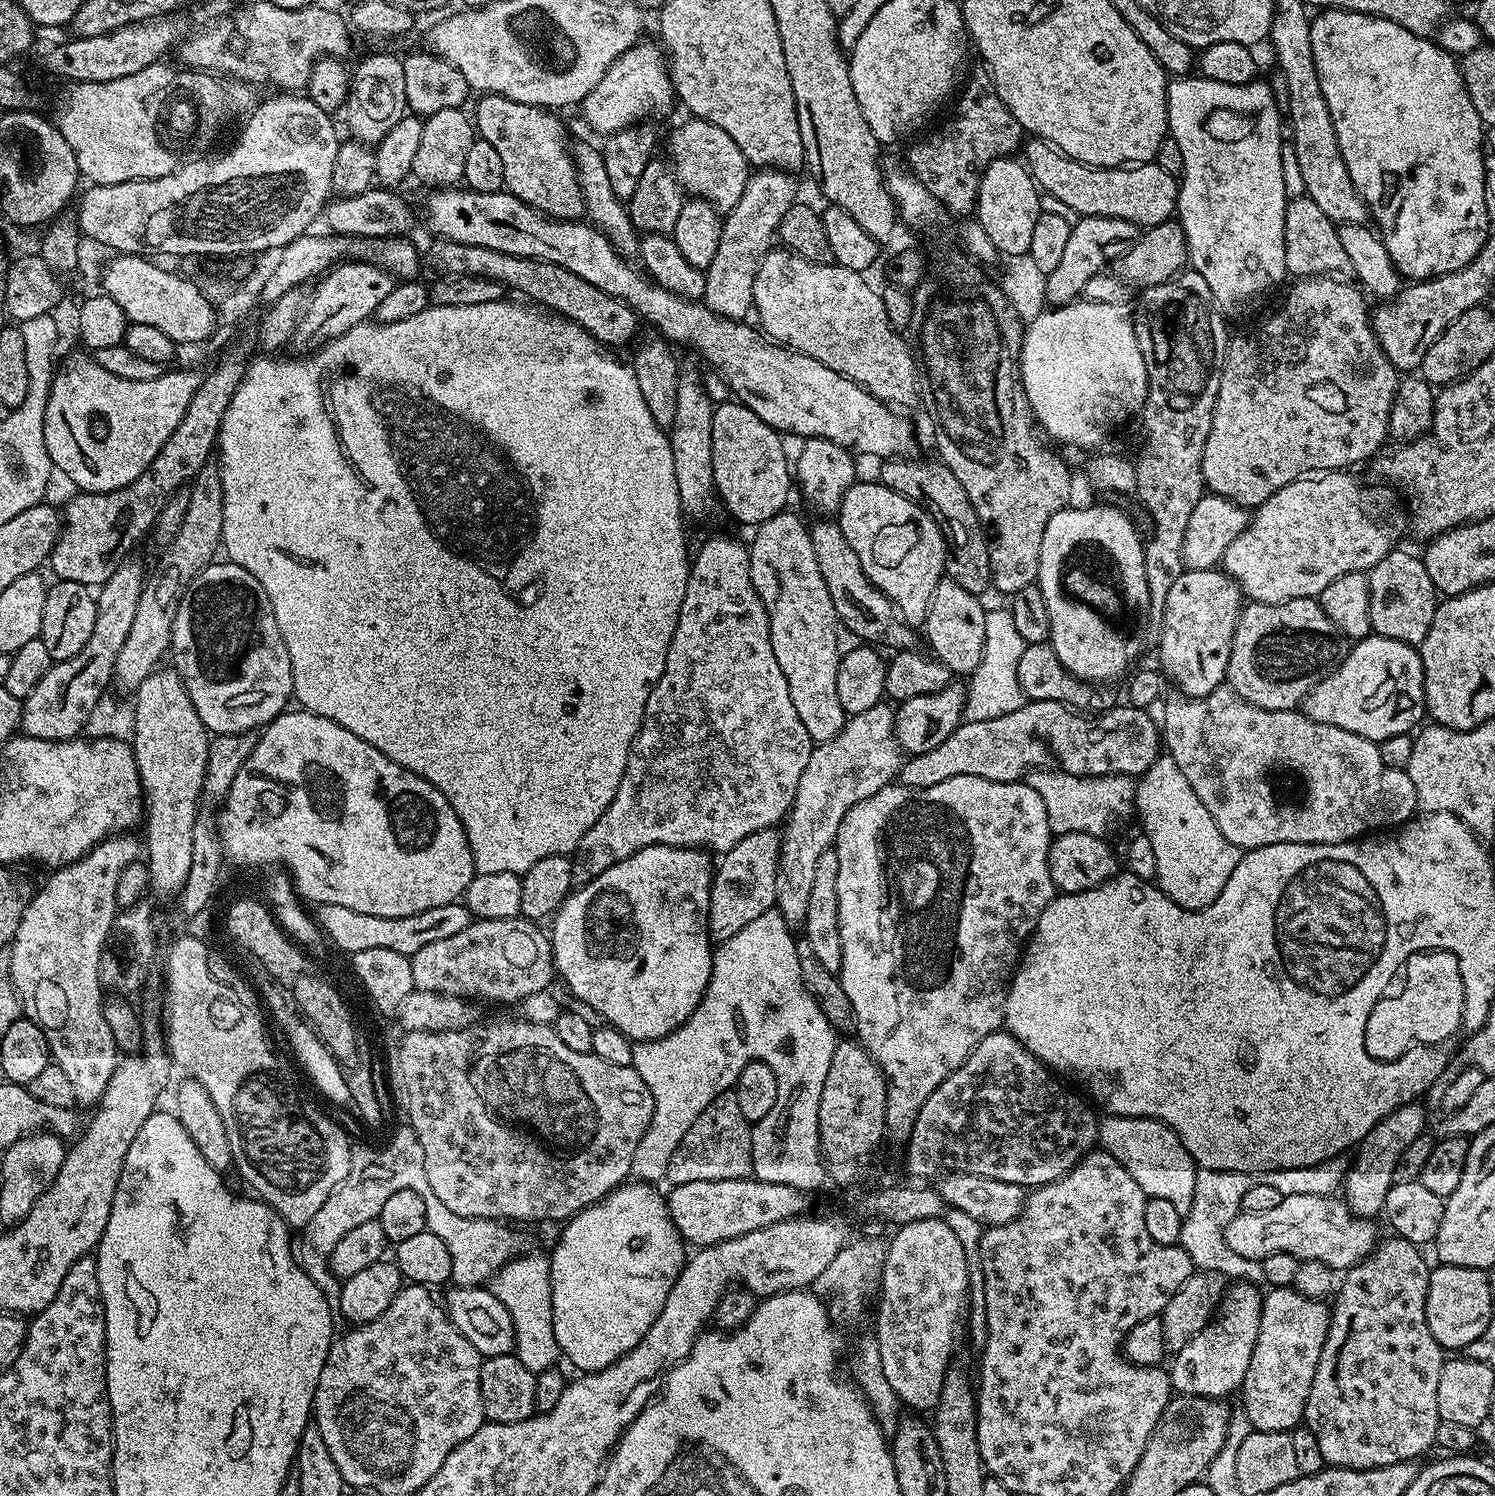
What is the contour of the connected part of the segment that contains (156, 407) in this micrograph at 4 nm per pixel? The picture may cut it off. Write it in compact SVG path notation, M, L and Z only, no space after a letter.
M91 355L72 356L64 365L59 365L53 375L46 402L44 437L46 450L52 459L53 469L60 472L72 484L77 484L80 492L113 492L133 484L151 466L162 446L178 430L178 422L186 414L194 394L198 390L201 377L192 372L161 371L159 376L146 382L130 382L110 374Z

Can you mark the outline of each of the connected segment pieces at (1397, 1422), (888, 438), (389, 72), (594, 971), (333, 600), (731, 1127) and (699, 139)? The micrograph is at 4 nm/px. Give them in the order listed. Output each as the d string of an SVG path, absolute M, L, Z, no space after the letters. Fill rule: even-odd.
M1389 1235L1389 1240L1381 1239L1376 1249L1365 1260L1358 1262L1343 1273L1340 1289L1334 1293L1330 1304L1332 1317L1326 1342L1322 1346L1322 1358L1318 1358L1318 1370L1314 1370L1314 1382L1310 1386L1310 1398L1306 1398L1306 1410L1303 1423L1318 1438L1318 1447L1322 1449L1325 1465L1334 1468L1353 1468L1354 1470L1370 1470L1382 1466L1394 1466L1398 1462L1415 1461L1428 1447L1435 1445L1435 1431L1440 1424L1438 1414L1438 1377L1442 1374L1442 1366L1446 1359L1445 1349L1430 1334L1430 1326L1426 1326L1426 1290L1430 1282L1430 1264L1424 1261L1419 1247L1406 1242L1400 1236Z
M453 186L447 190L432 190L428 196L428 228L441 240L450 240L454 244L469 244L479 248L489 248L502 254L514 254L522 258L545 260L554 266L562 266L570 270L570 274L578 274L590 286L598 286L606 294L624 300L631 306L641 321L649 320L655 331L665 340L676 344L689 344L697 348L710 363L713 364L717 377L726 383L734 393L735 399L746 405L762 422L766 422L781 434L792 431L799 438L817 436L826 438L838 446L847 448L853 454L864 456L880 456L879 458L904 458L916 444L916 436L912 433L912 424L903 416L903 411L889 406L870 394L864 385L830 370L830 366L822 366L822 362L804 352L776 343L775 340L762 334L759 327L751 328L748 322L727 320L717 312L708 309L707 304L695 300L687 300L685 296L674 294L660 287L655 280L649 278L639 267L621 258L611 242L591 223L580 220L553 220L536 208L531 208L517 196L505 190L494 194L482 194Z
M376 52L354 68L350 76L348 102L342 112L342 116L348 119L351 139L369 146L378 145L407 112L404 61L399 55Z
M651 844L639 848L634 854L630 854L630 858L618 862L615 868L606 870L583 886L569 892L564 904L556 911L555 916L551 917L552 963L559 979L560 976L564 979L565 986L585 1004L583 1005L585 1009L593 1008L602 1019L609 1020L622 1035L629 1036L629 1041L657 1040L670 1035L673 1030L680 1028L692 1017L698 1002L704 996L706 986L710 982L714 951L713 941L708 935L708 911L714 871L714 860L711 858L713 859L707 851L698 848L671 848L669 844Z
M507 299L482 302L478 306L436 302L422 310L422 314L414 314L414 318L402 318L402 322L365 322L354 326L346 330L346 334L326 341L315 352L296 358L300 360L276 360L280 358L272 354L261 355L261 360L253 359L249 363L248 373L236 387L236 393L220 423L218 437L218 463L224 491L222 548L225 553L228 551L227 559L231 563L242 566L242 570L250 570L250 574L262 582L262 590L266 590L266 598L270 598L278 630L282 630L282 638L290 654L295 703L300 703L297 705L303 711L330 718L338 722L338 726L346 726L350 734L358 734L362 742L370 742L374 750L382 750L386 758L398 762L398 766L433 784L446 798L446 802L454 806L454 814L458 814L468 835L476 871L482 874L522 874L530 870L534 862L542 862L542 858L571 857L578 842L582 842L582 834L586 834L586 830L590 830L590 826L602 818L606 806L614 802L614 794L618 794L618 782L622 782L622 774L626 770L626 758L630 758L632 743L642 726L650 690L654 690L666 666L670 638L674 638L678 614L682 610L682 598L686 598L690 567L690 551L684 545L686 517L680 510L672 442L665 429L654 422L650 406L646 406L646 398L642 398L642 390L638 390L638 378L632 373L631 367L625 361L623 364L607 356L612 354L597 344L585 328L579 328L571 320L544 310L535 312L536 308L532 306L527 308L524 304L508 303Z
M725 1094L714 1098L702 1114L698 1114L698 1122L686 1130L682 1138L684 1148L678 1146L680 1152L676 1153L676 1160L670 1160L667 1176L696 1176L696 1168L708 1168L704 1176L720 1176L723 1180L747 1180L744 1168L748 1167L748 1152L754 1148L754 1132L750 1129L750 1122L738 1110L738 1102L735 1095ZM734 1154L734 1156L730 1156Z
M688 118L673 130L668 152L674 161L676 176L689 197L709 200L713 208L724 214L738 206L738 198L742 198L742 190L746 190L750 165L742 150L738 150L738 142L734 142L726 130L705 120Z

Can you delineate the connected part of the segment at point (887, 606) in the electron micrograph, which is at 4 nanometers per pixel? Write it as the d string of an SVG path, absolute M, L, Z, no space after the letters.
M820 518L816 525L811 525L810 531L814 558L818 558L818 570L822 570L826 590L830 590L830 598L834 598L837 621L860 639L857 641L872 646L885 644L891 650L915 649L917 629L907 624L892 605L892 599L880 588L876 588L870 578L866 578L866 570L862 570L858 554L850 550L850 542L846 542L839 523L832 518Z

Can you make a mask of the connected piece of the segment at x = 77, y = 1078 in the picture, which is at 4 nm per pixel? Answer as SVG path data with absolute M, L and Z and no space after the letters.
M132 834L109 836L74 863L55 869L49 875L52 877L45 882L44 889L36 897L33 895L29 899L16 937L10 945L12 960L9 959L7 965L13 990L17 994L23 993L24 980L28 980L32 992L23 993L23 1003L32 1004L33 1010L36 1011L34 1019L44 1029L51 1059L58 1066L62 1066L74 1089L77 1105L80 1106L99 1105L102 1094L106 1094L106 1086L110 1086L110 1078L118 1063L118 1046L114 1042L114 1034L110 1034L110 1026L106 1026L104 1017L105 997L100 986L98 962L118 911L116 887L120 872L142 856L141 841L136 841L134 837Z

